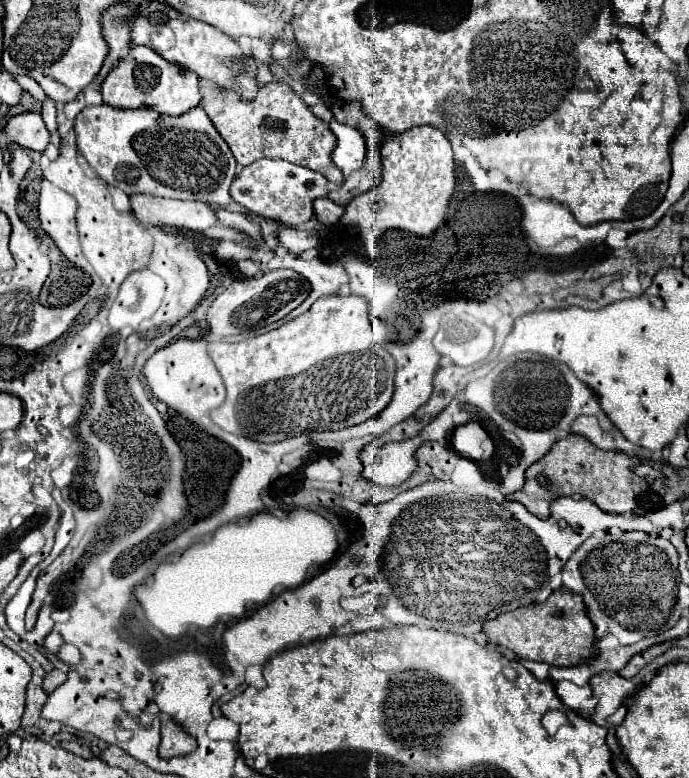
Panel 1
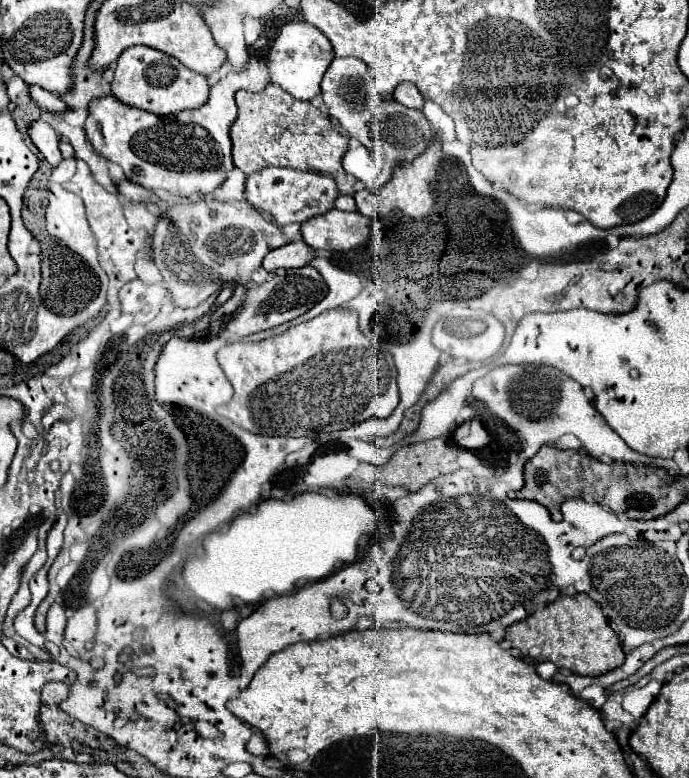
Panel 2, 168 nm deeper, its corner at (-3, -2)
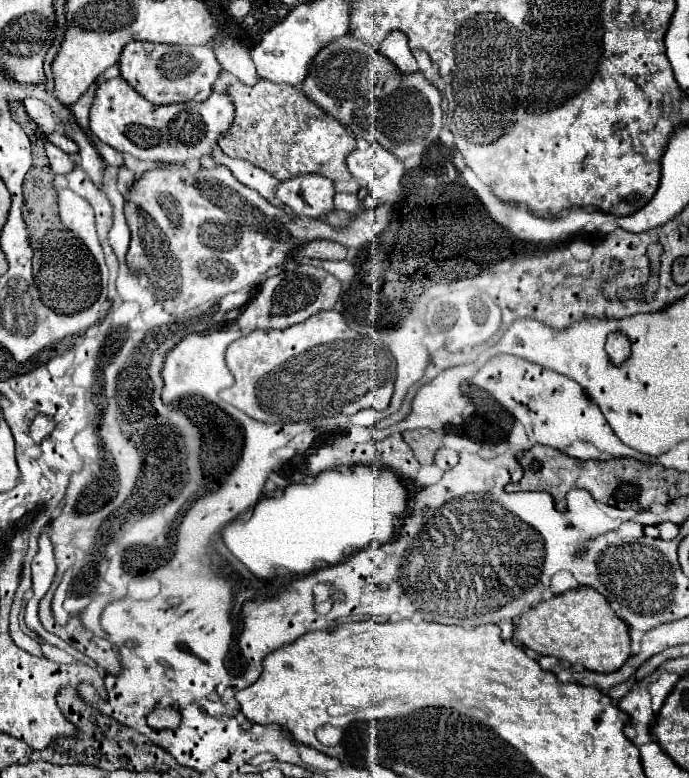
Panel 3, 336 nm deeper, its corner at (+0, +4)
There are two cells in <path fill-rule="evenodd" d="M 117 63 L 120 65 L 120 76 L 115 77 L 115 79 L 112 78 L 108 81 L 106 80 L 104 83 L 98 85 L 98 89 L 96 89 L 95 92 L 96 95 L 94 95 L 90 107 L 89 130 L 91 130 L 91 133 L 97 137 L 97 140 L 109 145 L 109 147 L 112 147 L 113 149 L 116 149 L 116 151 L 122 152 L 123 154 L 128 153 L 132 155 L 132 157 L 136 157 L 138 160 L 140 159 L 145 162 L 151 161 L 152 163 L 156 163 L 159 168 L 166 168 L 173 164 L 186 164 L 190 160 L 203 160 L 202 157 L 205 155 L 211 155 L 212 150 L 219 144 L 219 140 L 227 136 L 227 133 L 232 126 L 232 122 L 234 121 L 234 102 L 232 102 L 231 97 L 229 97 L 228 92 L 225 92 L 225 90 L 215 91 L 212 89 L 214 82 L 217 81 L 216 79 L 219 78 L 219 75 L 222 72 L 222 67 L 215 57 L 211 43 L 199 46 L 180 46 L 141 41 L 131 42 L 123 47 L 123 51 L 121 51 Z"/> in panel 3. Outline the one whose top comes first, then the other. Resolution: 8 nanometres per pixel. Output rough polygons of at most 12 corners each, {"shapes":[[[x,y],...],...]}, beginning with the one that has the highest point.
{"shapes":[[[131,42],[120,76],[152,105],[203,102],[211,43]],[[122,76],[89,111],[97,140],[159,168],[201,161],[235,116],[225,90],[156,106]]]}

